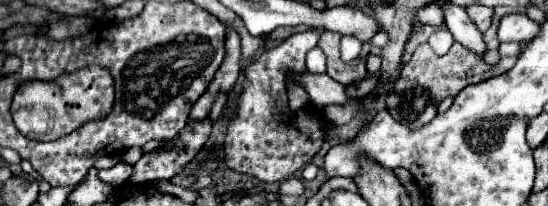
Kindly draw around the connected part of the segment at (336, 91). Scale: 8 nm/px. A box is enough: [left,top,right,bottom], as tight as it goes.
[289,71,350,107]

